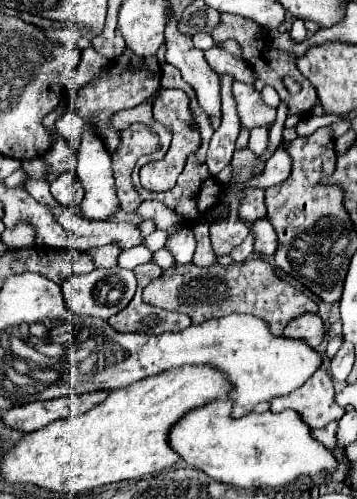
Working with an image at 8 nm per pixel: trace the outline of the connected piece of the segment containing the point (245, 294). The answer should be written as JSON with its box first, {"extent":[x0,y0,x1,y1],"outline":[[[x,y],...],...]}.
{"extent":[143,259,317,337],"outline":[[[263,259],[235,263],[229,267],[177,265],[173,271],[163,271],[159,279],[151,281],[143,289],[143,301],[167,311],[187,313],[195,325],[207,319],[217,319],[231,313],[255,315],[269,325],[269,331],[275,337],[281,335],[281,331],[285,329],[285,323],[289,323],[291,319],[303,313],[317,313],[317,305],[309,297],[305,297],[299,289],[279,279],[273,267]]]}

